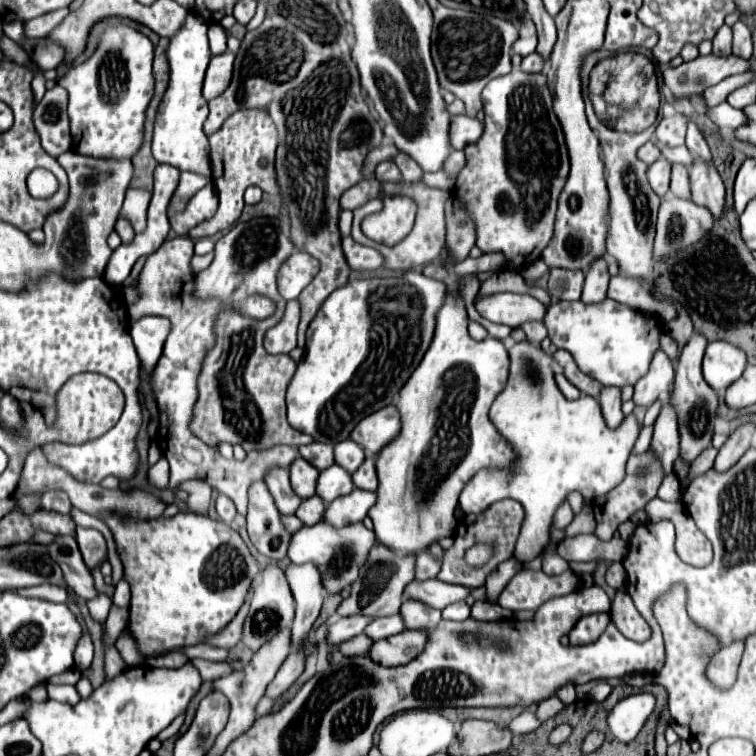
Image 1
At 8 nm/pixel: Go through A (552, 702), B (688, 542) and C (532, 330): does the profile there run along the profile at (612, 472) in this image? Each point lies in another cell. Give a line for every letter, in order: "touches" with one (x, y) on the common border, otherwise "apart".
A: apart
B: apart
C: touches (532, 342)

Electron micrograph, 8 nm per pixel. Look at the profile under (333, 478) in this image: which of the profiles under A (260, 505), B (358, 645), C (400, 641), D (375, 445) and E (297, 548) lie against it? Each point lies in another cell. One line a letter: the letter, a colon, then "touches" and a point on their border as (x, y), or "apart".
A: apart
B: apart
C: apart
D: apart
E: apart

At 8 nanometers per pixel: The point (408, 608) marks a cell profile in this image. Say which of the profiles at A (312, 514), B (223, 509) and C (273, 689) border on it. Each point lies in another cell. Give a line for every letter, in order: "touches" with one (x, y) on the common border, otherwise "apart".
A: apart
B: apart
C: apart

